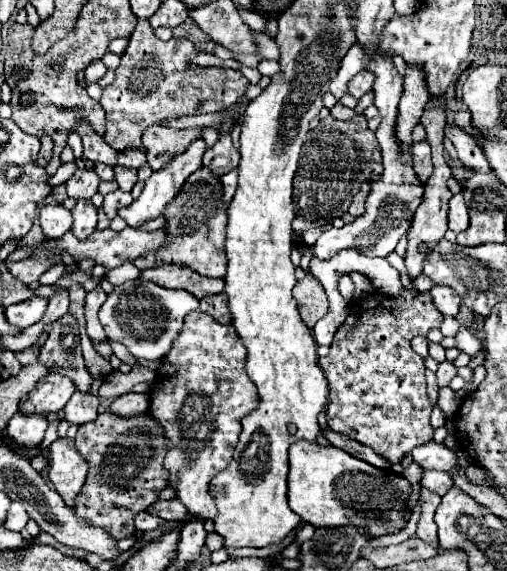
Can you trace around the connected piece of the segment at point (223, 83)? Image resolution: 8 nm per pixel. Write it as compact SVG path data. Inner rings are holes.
M139 19L133 35L129 37L129 47L121 55L121 65L115 71L117 77L111 85L103 87L99 101L107 113L107 127L103 135L105 143L113 149L141 147L141 133L153 123L167 117L215 113L235 105L245 93L249 81L233 69L191 65L195 55L197 51L193 41L183 37L161 41L155 37L149 19Z

